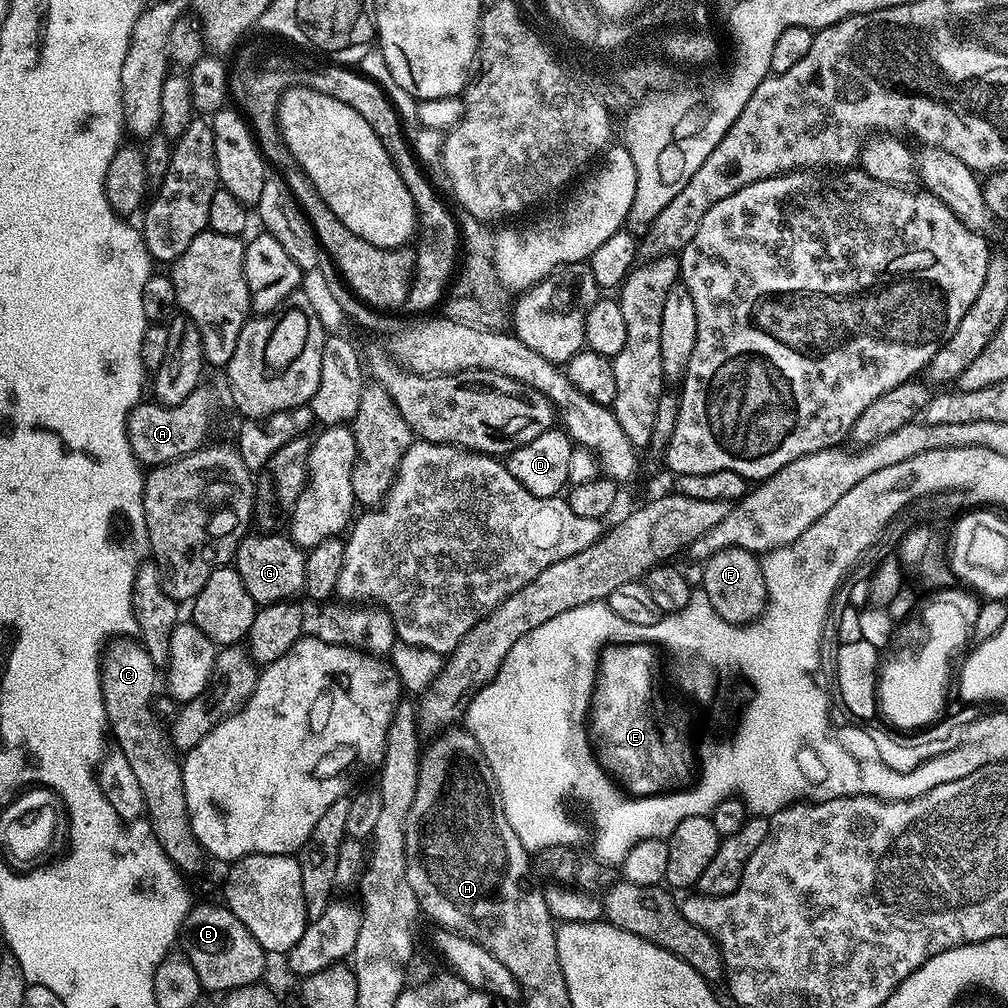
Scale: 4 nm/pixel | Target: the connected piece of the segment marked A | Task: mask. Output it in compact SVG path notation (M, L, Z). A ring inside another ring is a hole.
M216 374L213 380L201 379L194 390L190 390L186 402L181 404L137 403L128 414L128 437L134 454L141 465L155 466L168 464L179 456L185 456L205 447L208 435L212 432L212 423L232 408L232 391L223 375Z

